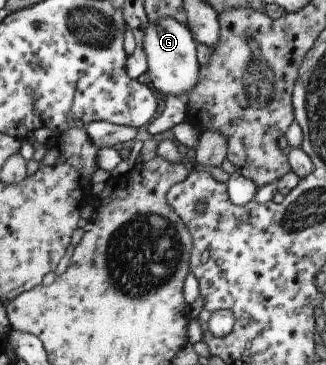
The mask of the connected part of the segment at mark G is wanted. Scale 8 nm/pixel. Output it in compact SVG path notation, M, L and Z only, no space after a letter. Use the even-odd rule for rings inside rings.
M161 17L157 23L149 23L143 31L143 53L147 62L147 75L153 87L161 95L175 95L184 97L187 91L192 91L197 83L198 61L196 58L196 41L188 27L171 19Z

